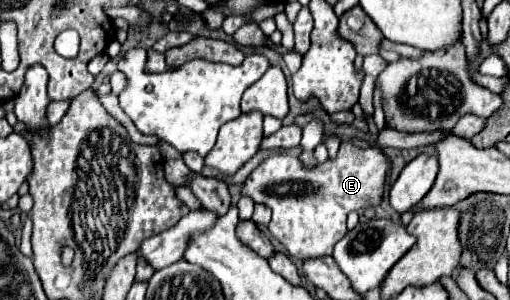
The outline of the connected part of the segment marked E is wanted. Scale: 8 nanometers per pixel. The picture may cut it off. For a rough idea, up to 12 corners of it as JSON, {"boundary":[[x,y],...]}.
{"boundary":[[341,143],[307,171],[271,155],[241,195],[291,257],[333,253],[381,203],[391,161]]}

